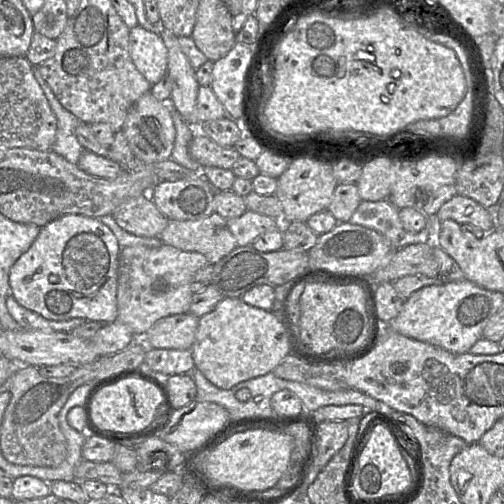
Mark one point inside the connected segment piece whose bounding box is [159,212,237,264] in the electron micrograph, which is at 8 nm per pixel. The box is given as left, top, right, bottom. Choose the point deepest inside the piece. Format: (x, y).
(210, 236)

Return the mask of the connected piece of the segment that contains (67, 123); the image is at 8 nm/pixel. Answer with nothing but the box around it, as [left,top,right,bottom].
[32,65,85,165]

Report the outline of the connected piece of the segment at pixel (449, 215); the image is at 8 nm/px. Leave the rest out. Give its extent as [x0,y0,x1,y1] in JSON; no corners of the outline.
[436,194,494,231]

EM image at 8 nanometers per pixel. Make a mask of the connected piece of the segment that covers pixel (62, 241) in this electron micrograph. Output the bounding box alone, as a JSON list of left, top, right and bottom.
[9,215,121,324]

